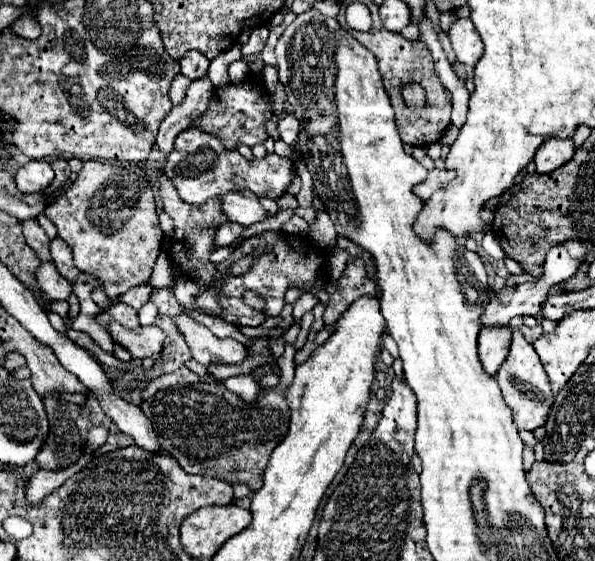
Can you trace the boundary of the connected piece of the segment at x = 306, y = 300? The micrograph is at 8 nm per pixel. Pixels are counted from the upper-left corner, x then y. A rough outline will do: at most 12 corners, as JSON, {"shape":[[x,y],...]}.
{"shape":[[301,294],[293,306],[295,320],[313,310],[317,300],[313,294]]}

